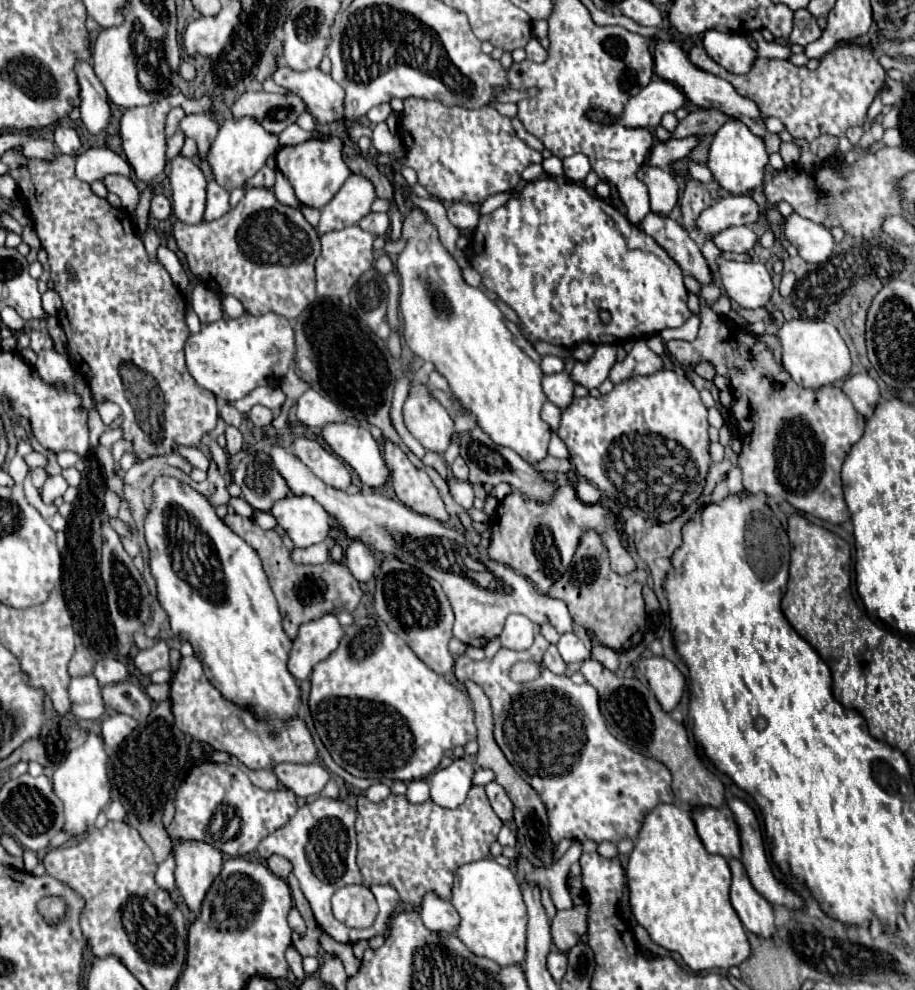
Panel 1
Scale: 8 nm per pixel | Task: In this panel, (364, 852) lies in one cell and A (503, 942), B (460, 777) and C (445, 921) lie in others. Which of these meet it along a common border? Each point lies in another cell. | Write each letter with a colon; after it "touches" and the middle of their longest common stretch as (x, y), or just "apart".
A: touches (458, 868)
B: touches (451, 808)
C: touches (434, 895)

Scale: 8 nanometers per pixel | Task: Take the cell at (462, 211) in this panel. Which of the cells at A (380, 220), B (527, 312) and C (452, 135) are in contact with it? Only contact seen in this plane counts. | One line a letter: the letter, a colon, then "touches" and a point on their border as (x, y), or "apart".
A: apart
B: touches (477, 223)
C: touches (463, 201)

